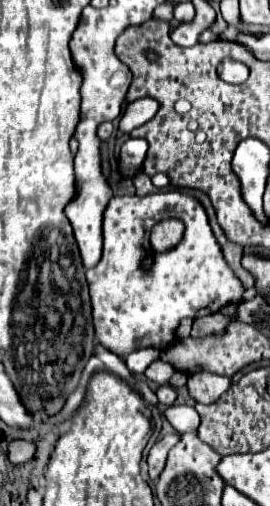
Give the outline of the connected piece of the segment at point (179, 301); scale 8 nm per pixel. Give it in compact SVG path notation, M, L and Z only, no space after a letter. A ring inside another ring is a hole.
M178 189L146 197L114 197L104 213L102 259L86 271L86 279L92 307L96 307L96 339L122 359L146 347L168 349L176 343L176 329L182 319L194 321L218 313L226 305L238 305L246 291L226 263L202 203ZM164 219L180 219L186 231L174 249L156 253L150 245L150 229ZM146 257L152 259L148 271L140 267Z

